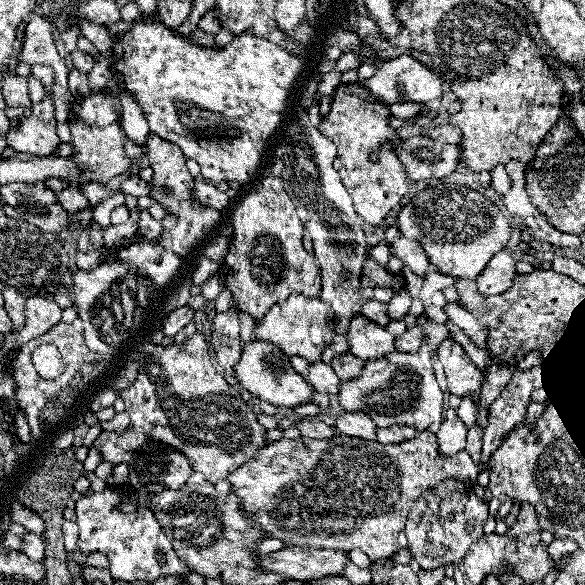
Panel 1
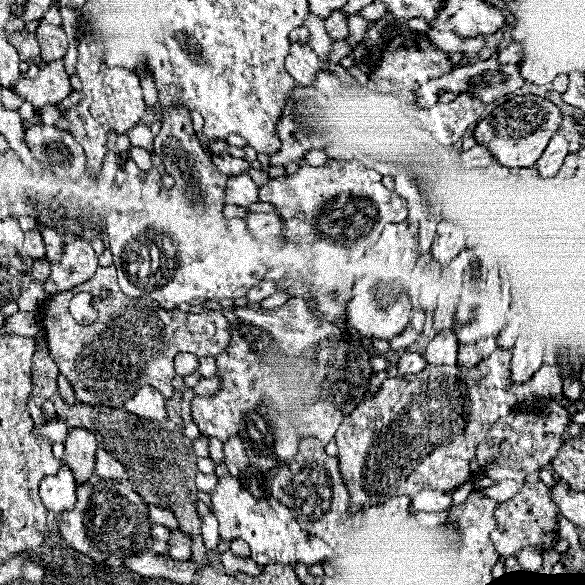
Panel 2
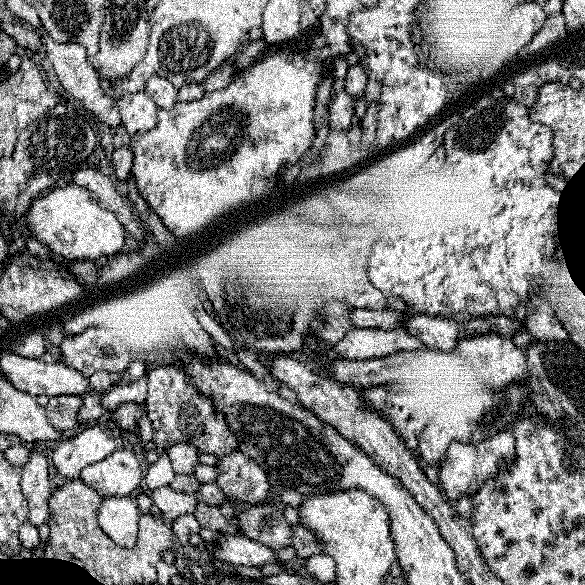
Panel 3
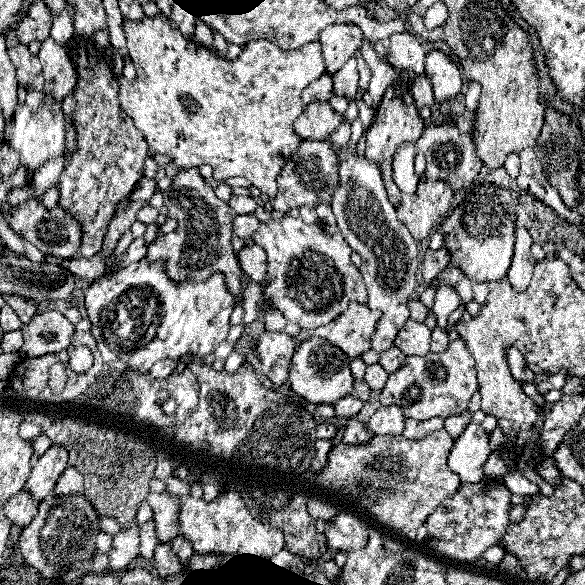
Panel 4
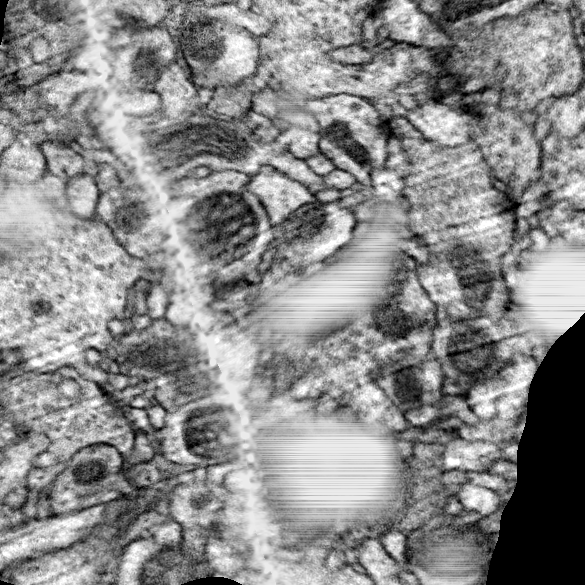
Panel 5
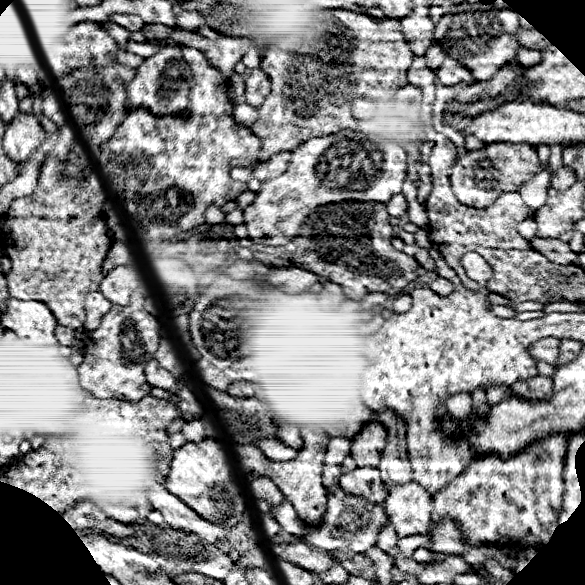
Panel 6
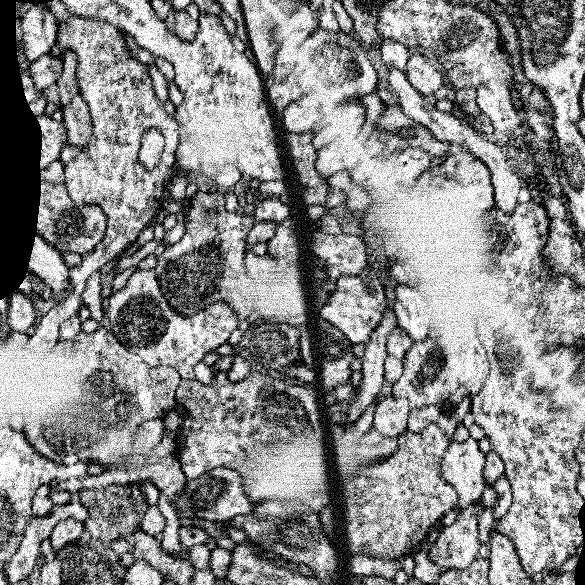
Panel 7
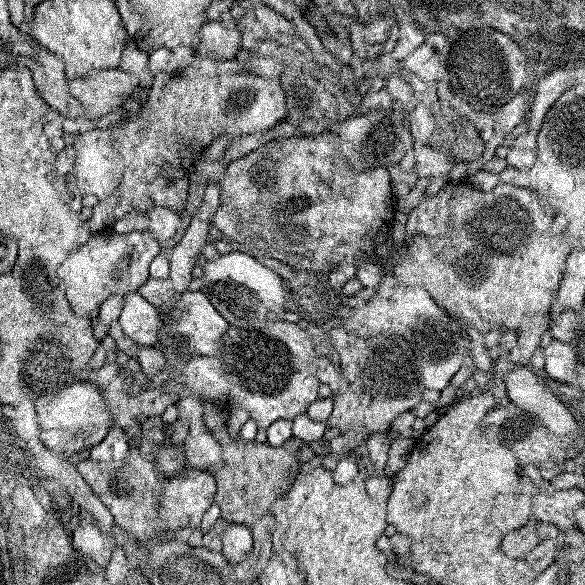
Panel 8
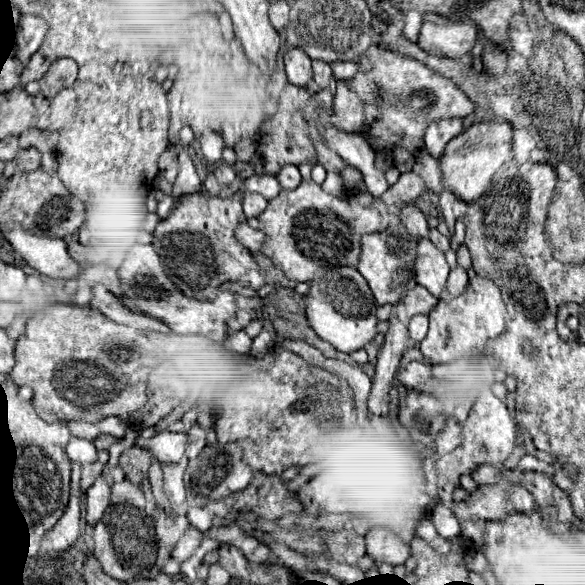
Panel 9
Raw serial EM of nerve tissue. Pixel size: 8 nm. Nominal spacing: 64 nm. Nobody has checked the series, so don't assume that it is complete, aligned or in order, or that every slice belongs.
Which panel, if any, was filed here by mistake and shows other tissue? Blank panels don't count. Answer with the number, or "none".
3

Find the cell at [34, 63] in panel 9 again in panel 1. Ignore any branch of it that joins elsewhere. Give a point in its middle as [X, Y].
[39, 49]

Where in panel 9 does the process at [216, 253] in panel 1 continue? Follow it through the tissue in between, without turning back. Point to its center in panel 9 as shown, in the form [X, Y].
[250, 239]

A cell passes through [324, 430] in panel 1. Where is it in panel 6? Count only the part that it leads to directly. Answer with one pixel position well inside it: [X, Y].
[116, 256]

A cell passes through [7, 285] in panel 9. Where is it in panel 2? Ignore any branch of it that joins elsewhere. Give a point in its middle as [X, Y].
[33, 245]

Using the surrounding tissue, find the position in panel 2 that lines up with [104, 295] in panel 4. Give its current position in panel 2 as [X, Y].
[122, 229]

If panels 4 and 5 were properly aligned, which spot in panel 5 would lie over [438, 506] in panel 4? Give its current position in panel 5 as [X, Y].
[480, 161]

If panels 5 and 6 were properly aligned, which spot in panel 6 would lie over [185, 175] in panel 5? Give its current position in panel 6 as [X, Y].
[253, 393]

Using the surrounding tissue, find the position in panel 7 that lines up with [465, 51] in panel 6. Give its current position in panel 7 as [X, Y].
[2, 320]

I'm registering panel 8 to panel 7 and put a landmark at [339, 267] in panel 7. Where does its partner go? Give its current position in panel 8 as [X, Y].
[207, 364]

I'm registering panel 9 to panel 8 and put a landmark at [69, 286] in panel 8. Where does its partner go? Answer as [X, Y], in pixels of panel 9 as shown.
[499, 298]

